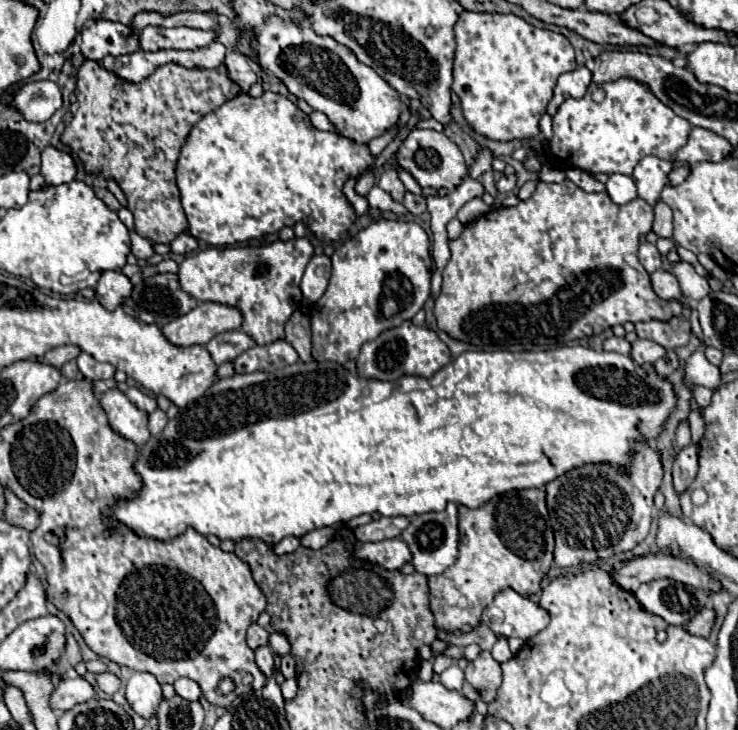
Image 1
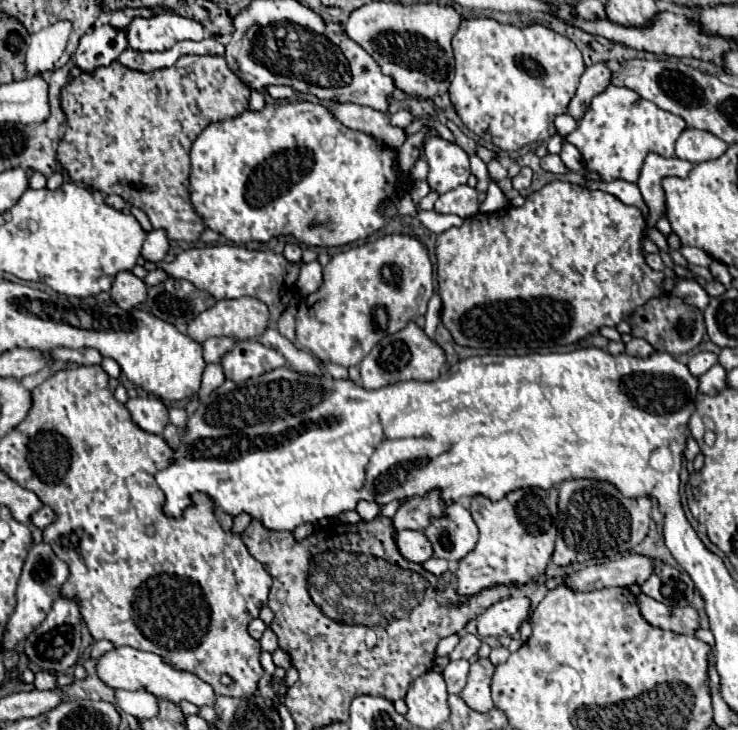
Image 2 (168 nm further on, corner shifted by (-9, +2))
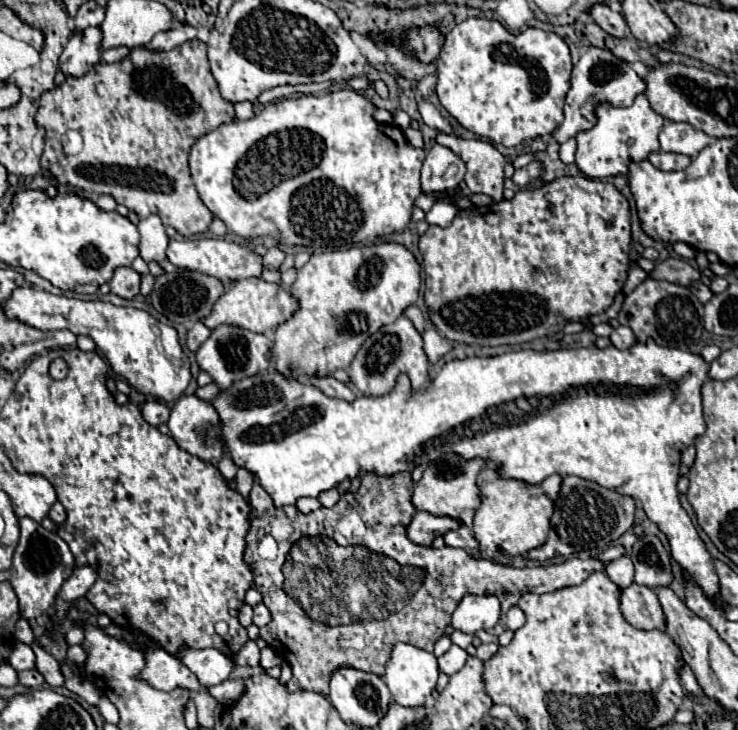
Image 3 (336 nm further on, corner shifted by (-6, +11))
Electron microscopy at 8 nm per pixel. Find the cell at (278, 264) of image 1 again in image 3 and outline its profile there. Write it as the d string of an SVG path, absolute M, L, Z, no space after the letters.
M182 239L182 241L170 241L168 251L166 251L168 259L172 265L180 267L180 269L188 269L188 271L198 271L204 275L212 275L216 279L222 281L224 287L230 287L232 281L240 281L240 279L248 279L248 277L262 277L262 257L256 255L252 249L226 241L226 239Z

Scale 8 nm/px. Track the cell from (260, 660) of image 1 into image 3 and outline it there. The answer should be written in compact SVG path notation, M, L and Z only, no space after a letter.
M260 603L260 605L256 605L254 607L254 625L256 627L264 627L264 625L268 625L270 623L270 611Z

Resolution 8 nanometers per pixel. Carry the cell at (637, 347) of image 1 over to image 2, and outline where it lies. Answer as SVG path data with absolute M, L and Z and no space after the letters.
M631 338L627 344L625 344L625 352L627 354L633 354L633 356L639 356L639 358L647 358L653 348L649 342L645 342L643 338Z

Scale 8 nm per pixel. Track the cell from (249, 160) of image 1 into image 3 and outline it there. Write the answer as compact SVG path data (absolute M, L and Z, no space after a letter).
M342 89L322 97L282 99L248 121L224 123L198 137L190 149L196 191L212 215L244 239L270 235L284 245L338 249L402 231L410 221L414 199L422 193L420 169L426 151L410 147L398 127L392 129L392 135L382 131L382 123L374 121L372 111L374 107L364 95Z

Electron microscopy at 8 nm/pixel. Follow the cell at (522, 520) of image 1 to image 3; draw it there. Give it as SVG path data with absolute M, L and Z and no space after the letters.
M484 467L478 475L478 489L482 505L474 513L472 529L480 551L484 551L488 559L510 565L512 559L526 557L528 551L546 543L554 501L544 493L542 485L530 485L516 479L500 479L494 467Z

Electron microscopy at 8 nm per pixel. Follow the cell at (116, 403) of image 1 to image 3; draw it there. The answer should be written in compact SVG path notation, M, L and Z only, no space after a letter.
M144 401L142 403L142 417L150 423L150 425L160 425L160 423L166 423L168 421L168 415L170 415L170 409L166 403L162 401Z

